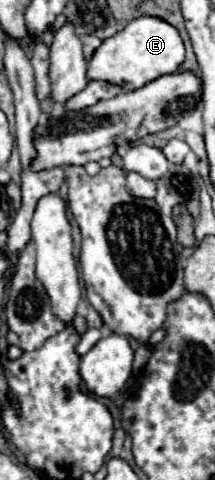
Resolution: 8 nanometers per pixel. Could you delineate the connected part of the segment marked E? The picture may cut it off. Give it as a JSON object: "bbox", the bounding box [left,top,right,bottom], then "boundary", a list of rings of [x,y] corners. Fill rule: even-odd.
{"bbox":[88,16,184,90],"boundary":[[[138,16],[126,24],[124,30],[106,38],[88,62],[88,76],[92,80],[106,80],[124,90],[138,90],[160,76],[174,74],[184,62],[184,42],[176,26],[156,16]]]}

